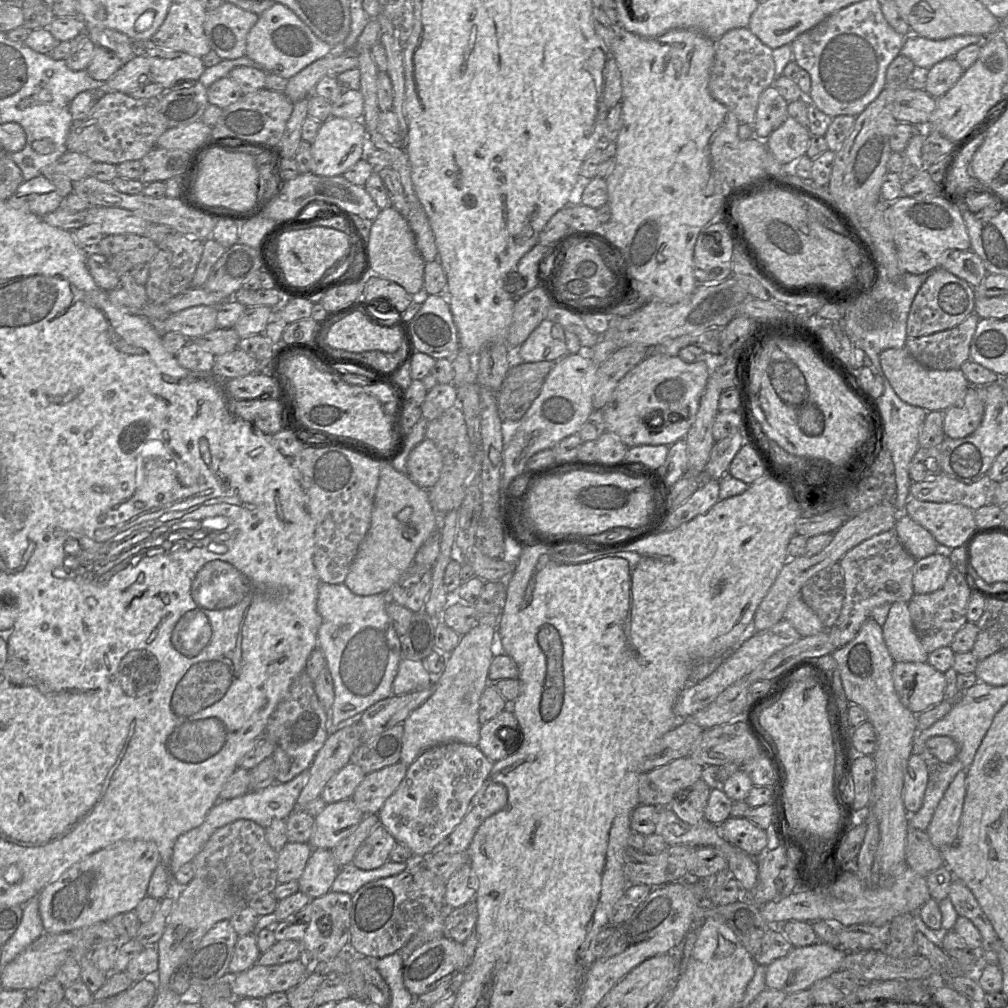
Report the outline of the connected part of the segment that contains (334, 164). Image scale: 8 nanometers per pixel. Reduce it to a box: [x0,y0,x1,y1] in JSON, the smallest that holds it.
[311,117,367,176]

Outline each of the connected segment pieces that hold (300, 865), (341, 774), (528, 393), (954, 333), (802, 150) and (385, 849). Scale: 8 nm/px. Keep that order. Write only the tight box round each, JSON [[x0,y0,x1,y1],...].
[[277,842,312,885],[320,762,365,804],[496,361,556,421],[904,313,979,370],[765,115,811,164],[351,825,397,871]]

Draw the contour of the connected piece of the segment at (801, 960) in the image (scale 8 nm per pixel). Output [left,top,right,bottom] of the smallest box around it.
[766,943,845,995]

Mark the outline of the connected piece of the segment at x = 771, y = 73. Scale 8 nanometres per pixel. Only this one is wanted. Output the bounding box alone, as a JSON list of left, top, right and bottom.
[709,27,776,126]

